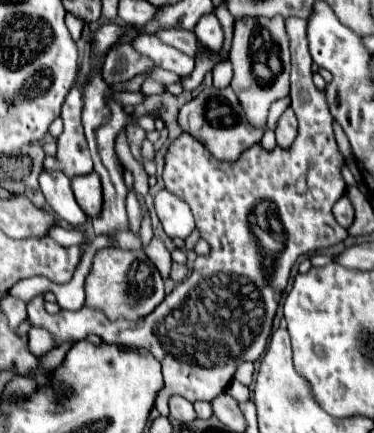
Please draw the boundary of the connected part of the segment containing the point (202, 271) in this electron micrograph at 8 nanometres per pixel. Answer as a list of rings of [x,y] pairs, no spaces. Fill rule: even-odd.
[[[296,17],[286,19],[286,31],[292,51],[290,99],[300,125],[292,149],[284,151],[276,147],[268,153],[262,145],[252,145],[240,159],[228,163],[216,159],[188,133],[182,133],[168,149],[164,165],[166,189],[190,205],[200,237],[210,245],[206,257],[196,257],[192,275],[178,283],[148,317],[138,321],[110,321],[104,311],[92,311],[90,307],[50,315],[44,309],[43,295],[28,303],[28,321],[32,327],[48,329],[58,345],[64,341],[82,341],[88,333],[96,333],[104,343],[148,349],[162,363],[164,389],[156,399],[156,409],[164,417],[168,417],[168,399],[172,395],[194,403],[212,401],[224,393],[236,367],[242,361],[256,361],[264,353],[278,301],[296,259],[304,253],[332,247],[348,237],[347,230],[336,222],[332,213],[332,201],[346,193],[346,181],[342,177],[344,155],[332,133],[332,115],[326,97],[312,83],[306,21]],[[254,221],[268,221],[266,231],[282,241],[280,251],[262,251],[252,227]],[[284,249],[286,261],[276,261]]]

